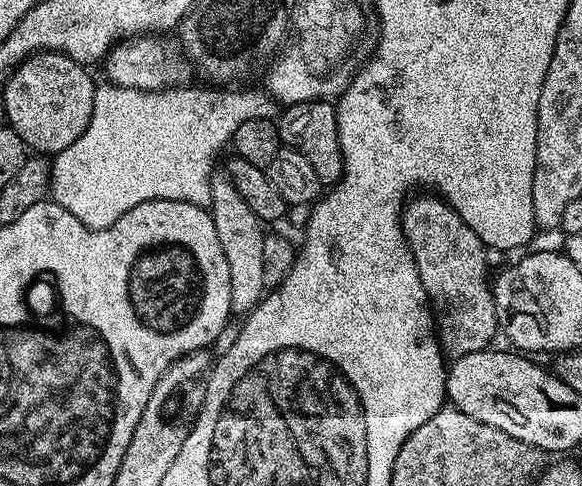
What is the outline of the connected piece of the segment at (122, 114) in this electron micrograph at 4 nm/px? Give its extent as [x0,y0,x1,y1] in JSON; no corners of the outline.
[50,84,277,230]

